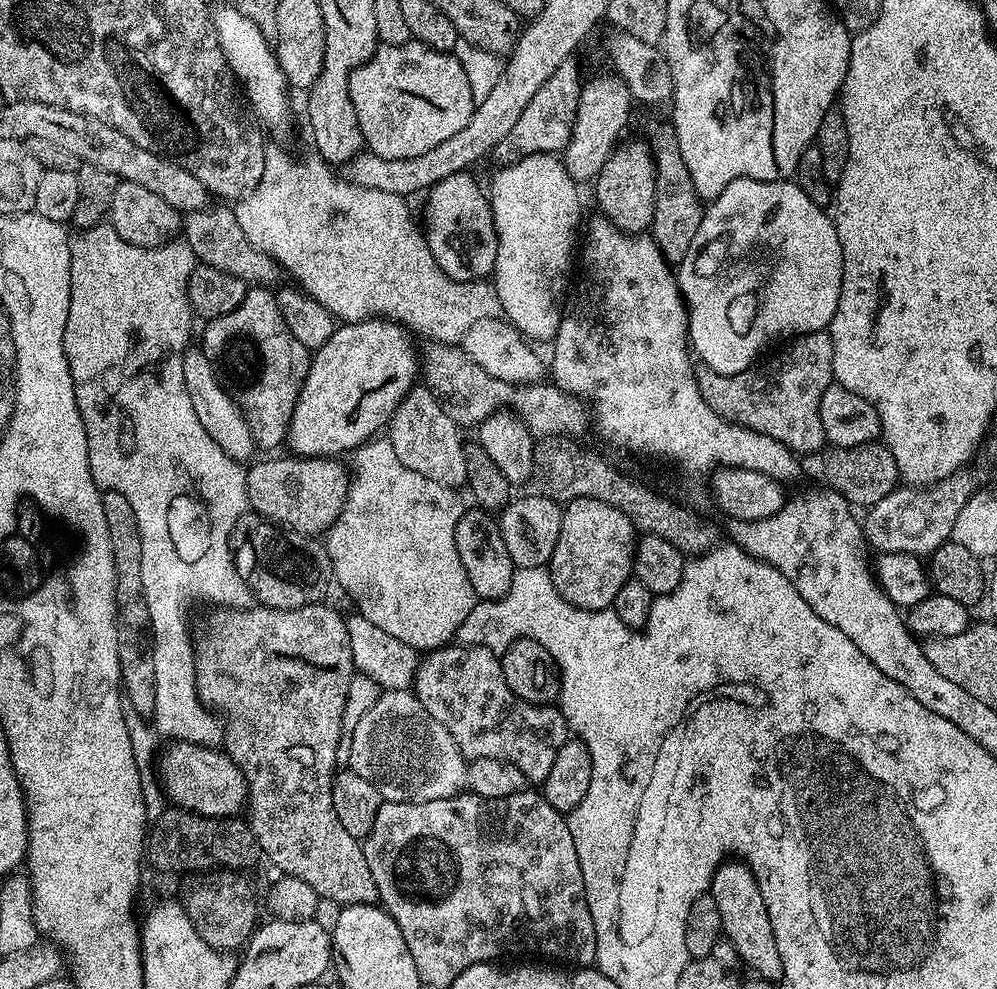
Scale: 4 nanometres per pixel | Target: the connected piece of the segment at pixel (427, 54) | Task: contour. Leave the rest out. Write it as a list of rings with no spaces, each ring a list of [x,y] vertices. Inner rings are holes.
[[[407,40],[404,44],[380,44],[376,52],[362,66],[358,66],[350,74],[350,102],[354,102],[354,114],[358,114],[358,126],[364,135],[364,143],[367,151],[378,154],[382,158],[414,158],[418,154],[426,154],[426,150],[434,150],[441,142],[446,142],[453,134],[458,134],[466,122],[470,122],[470,114],[474,107],[474,101],[470,94],[470,81],[466,79],[466,70],[456,60],[455,55],[447,52],[439,52],[430,46],[421,44],[419,40]]]

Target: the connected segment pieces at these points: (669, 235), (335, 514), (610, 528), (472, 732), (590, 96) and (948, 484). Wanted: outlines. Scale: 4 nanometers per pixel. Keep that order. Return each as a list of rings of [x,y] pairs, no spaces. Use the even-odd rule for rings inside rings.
[[[671,123],[654,125],[648,136],[646,135],[646,140],[656,159],[656,201],[650,235],[664,257],[670,262],[678,262],[684,257],[686,250],[690,250],[694,234],[698,234],[705,205],[694,190],[694,182],[690,178],[690,170],[686,170],[686,162],[682,162],[682,150],[678,150],[678,138]]]
[[[276,456],[273,460],[253,463],[246,472],[246,500],[257,512],[257,517],[289,532],[300,532],[303,536],[319,537],[327,533],[331,524],[340,517],[348,497],[350,472],[336,458],[322,456]]]
[[[594,498],[567,501],[561,520],[561,534],[550,561],[553,586],[575,608],[591,612],[611,609],[614,594],[634,576],[632,563],[638,539],[635,526],[620,508],[606,506],[606,502]]]
[[[459,642],[449,643],[443,648],[434,648],[428,656],[416,665],[414,694],[422,702],[422,706],[454,738],[458,750],[465,761],[478,758],[494,758],[502,762],[510,762],[522,770],[525,781],[542,782],[546,774],[550,774],[550,766],[554,766],[554,758],[558,758],[558,750],[570,739],[570,729],[560,713],[559,707],[552,704],[531,704],[519,700],[506,686],[506,678],[502,674],[500,656],[488,648],[479,648]]]
[[[614,74],[600,76],[589,83],[587,81],[581,87],[571,140],[562,153],[564,169],[570,174],[572,180],[595,181],[606,158],[610,158],[610,154],[619,143],[620,134],[630,118],[630,108],[633,106],[633,98],[624,80]]]
[[[968,471],[955,472],[946,478],[942,478],[938,483],[927,486],[897,486],[893,492],[886,494],[886,498],[882,498],[882,502],[873,504],[871,508],[867,509],[865,516],[868,517],[863,517],[862,520],[867,543],[875,551],[877,548],[877,553],[880,554],[901,552],[902,554],[910,554],[921,558],[931,557],[933,552],[952,540],[954,522],[958,522],[958,514],[962,514],[962,506],[966,506],[968,499],[978,490],[975,474]]]

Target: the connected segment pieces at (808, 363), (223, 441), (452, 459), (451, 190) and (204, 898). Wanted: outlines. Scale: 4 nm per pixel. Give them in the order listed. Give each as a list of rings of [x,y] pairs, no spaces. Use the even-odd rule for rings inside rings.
[[[822,331],[807,332],[805,336],[795,337],[789,344],[792,345],[781,356],[776,356],[769,362],[768,372],[749,370],[727,376],[700,366],[695,369],[696,384],[700,387],[702,398],[722,418],[735,424],[741,424],[744,428],[754,430],[758,434],[766,434],[770,438],[782,442],[797,454],[816,451],[819,453],[826,444],[820,407],[822,406],[822,394],[826,394],[826,390],[834,382],[832,374],[834,342],[827,331]]]
[[[190,346],[184,351],[182,378],[186,378],[186,394],[190,394],[190,402],[194,406],[194,414],[198,414],[202,430],[206,430],[206,434],[210,434],[210,438],[214,438],[214,442],[218,442],[218,446],[222,446],[222,450],[230,454],[230,458],[241,462],[251,461],[252,452],[255,453],[257,447],[248,420],[222,383],[218,369],[210,362],[210,358],[206,358],[203,347]]]
[[[414,386],[402,398],[386,425],[386,439],[391,442],[394,454],[402,466],[410,466],[414,474],[430,478],[447,488],[463,489],[468,482],[466,474],[465,445],[460,445],[461,429],[442,410],[438,398],[427,386]]]
[[[471,171],[450,174],[426,193],[428,228],[426,239],[434,254],[434,262],[455,280],[484,280],[496,270],[498,238],[492,217],[492,202],[476,185]]]
[[[232,874],[229,880],[220,880],[217,884],[208,884],[205,888],[196,888],[186,899],[186,907],[190,922],[194,922],[194,930],[198,930],[198,938],[206,942],[206,946],[217,948],[225,954],[235,953],[247,945],[249,938],[258,927],[256,920],[256,896],[252,888],[243,880],[243,875]]]

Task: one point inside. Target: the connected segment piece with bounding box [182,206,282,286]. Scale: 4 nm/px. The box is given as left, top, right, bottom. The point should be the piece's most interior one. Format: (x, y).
(213, 234)

